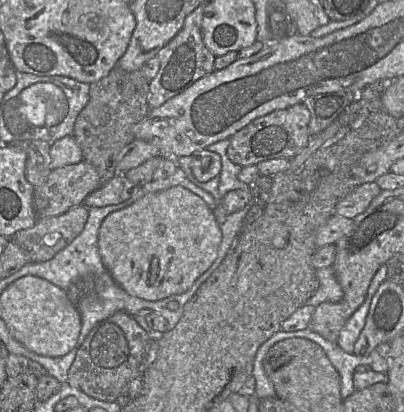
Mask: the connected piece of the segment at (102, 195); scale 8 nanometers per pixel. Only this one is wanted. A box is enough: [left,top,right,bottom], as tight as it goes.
[84,173,135,208]

